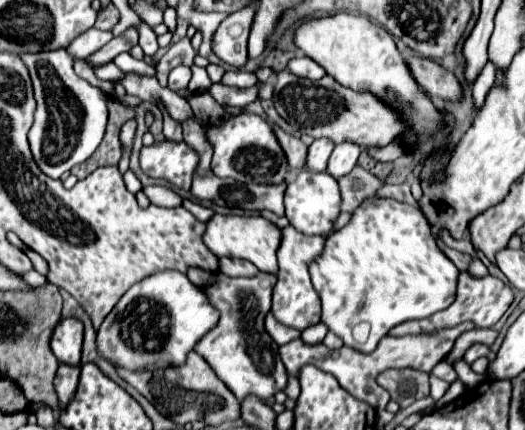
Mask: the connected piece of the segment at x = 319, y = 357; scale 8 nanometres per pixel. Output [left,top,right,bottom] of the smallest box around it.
[278,322,474,410]

